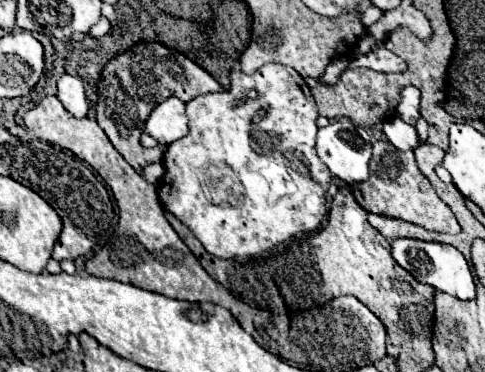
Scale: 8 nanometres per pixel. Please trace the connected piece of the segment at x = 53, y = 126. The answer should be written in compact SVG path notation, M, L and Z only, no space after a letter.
M44 97L34 109L26 111L24 121L26 127L38 139L70 149L78 159L84 159L106 181L106 185L110 185L114 193L114 199L120 209L118 227L112 239L92 259L86 261L86 271L90 275L130 283L140 289L154 291L172 299L196 303L210 301L214 305L220 305L236 317L240 327L246 333L250 333L260 347L268 349L268 311L260 311L238 301L228 289L224 289L202 269L198 259L166 221L160 209L156 187L146 183L142 175L134 173L134 169L126 161L122 161L122 155L110 145L106 133L94 119L74 119L70 117L70 113L66 113L66 109L56 97Z

